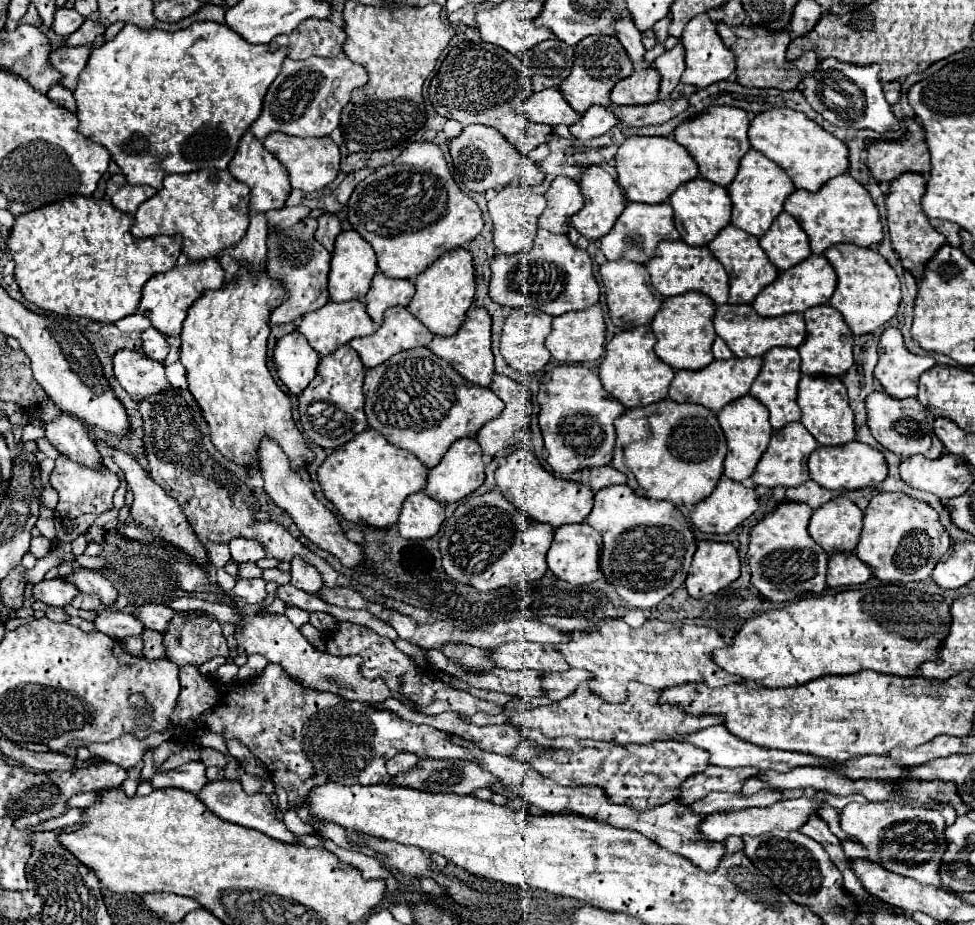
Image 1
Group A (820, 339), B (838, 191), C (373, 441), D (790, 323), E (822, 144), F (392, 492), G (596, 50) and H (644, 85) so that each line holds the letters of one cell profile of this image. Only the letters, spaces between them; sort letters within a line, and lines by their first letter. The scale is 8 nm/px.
A
B
C F
D
E
G
H

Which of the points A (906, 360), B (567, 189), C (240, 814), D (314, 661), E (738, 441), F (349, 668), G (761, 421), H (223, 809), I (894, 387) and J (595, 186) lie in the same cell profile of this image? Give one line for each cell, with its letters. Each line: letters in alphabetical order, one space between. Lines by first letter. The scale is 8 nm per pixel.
A I
B
C H
D F
E G
J

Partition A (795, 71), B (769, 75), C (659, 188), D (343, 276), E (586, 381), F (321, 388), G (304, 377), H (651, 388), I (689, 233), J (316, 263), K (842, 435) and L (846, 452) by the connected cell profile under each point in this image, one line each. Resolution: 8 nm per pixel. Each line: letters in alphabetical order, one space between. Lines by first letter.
A B
C
D
E
F
G
H
I
J
K
L

